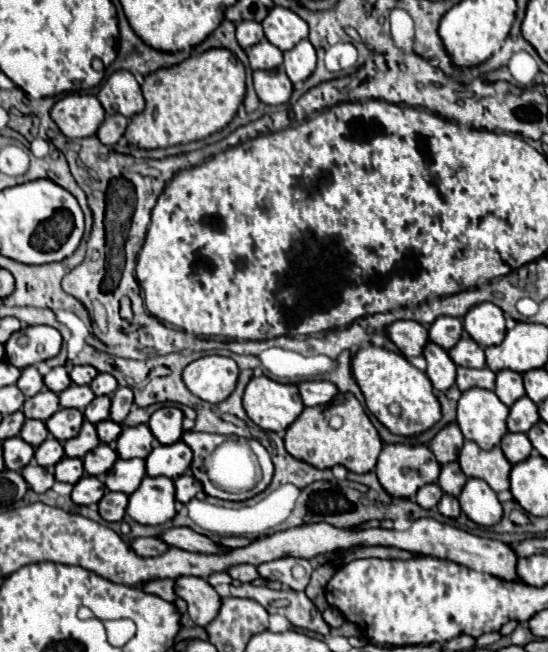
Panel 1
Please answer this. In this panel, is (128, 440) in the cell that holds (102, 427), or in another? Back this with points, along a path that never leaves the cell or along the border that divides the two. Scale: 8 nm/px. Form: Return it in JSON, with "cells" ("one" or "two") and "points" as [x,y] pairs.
{"cells":"two","points":[[114,446],[114,443],[118,439],[118,436],[120,436],[120,434],[122,433],[123,427]]}

